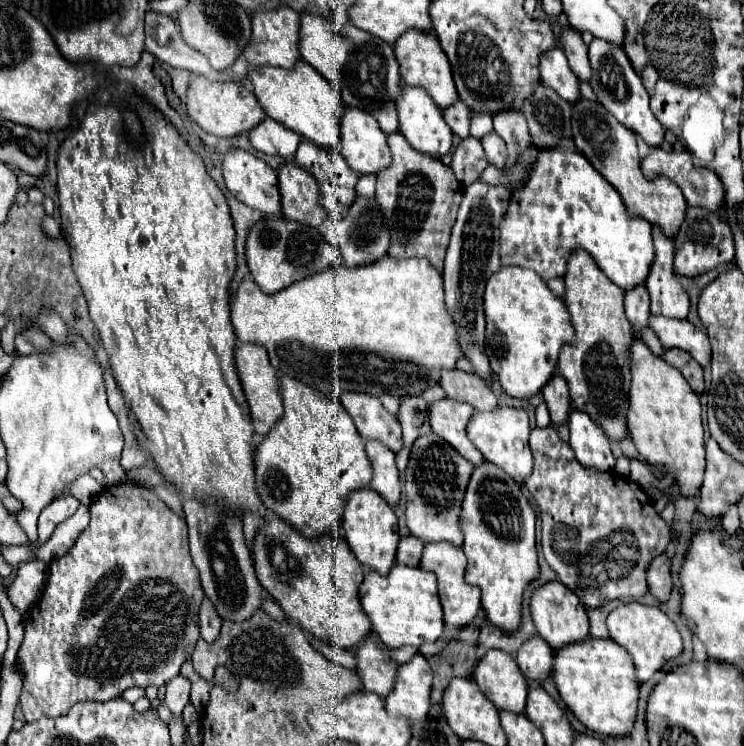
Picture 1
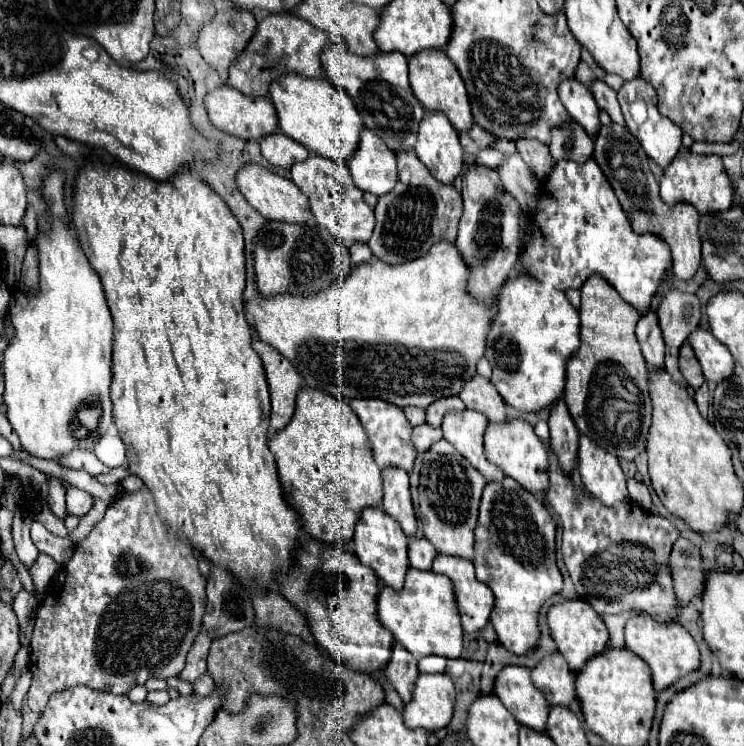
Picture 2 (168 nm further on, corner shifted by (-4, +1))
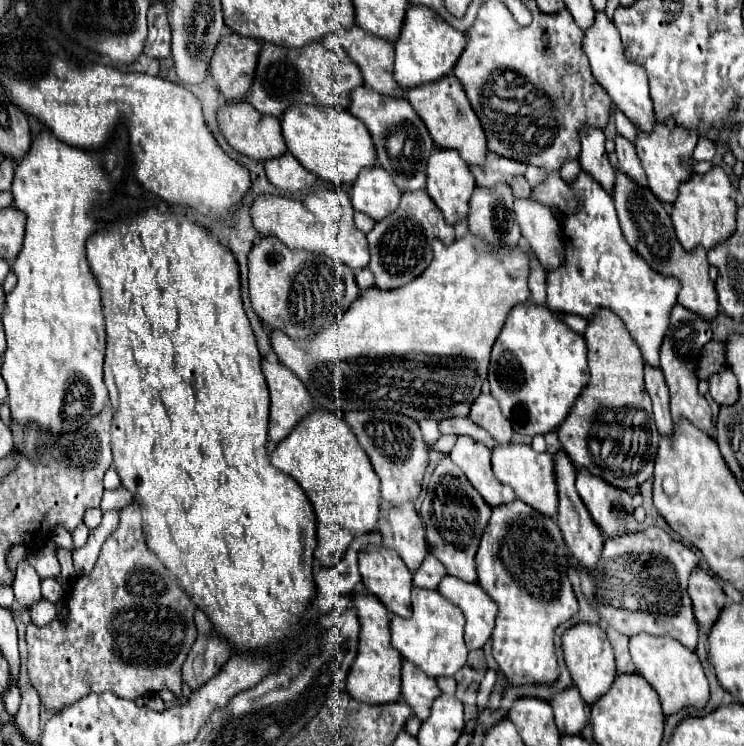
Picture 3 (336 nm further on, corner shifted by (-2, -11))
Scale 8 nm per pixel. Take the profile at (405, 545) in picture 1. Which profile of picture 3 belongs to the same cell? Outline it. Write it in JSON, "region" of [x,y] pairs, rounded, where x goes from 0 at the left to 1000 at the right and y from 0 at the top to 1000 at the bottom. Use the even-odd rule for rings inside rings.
{"region":[[[577,743],[569,751],[569,756],[560,761],[560,767],[555,767],[555,786],[585,791],[598,769],[601,769],[601,764],[595,761],[595,756],[585,745]]]}

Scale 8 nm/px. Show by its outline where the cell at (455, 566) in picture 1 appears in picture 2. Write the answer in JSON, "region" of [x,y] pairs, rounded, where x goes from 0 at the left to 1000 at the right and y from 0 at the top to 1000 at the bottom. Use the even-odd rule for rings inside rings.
{"region":[[[590,743],[582,751],[582,767],[598,769],[609,777],[622,845],[628,850],[649,845],[665,812],[665,799],[660,788],[655,788],[655,783],[638,775],[636,753],[614,748],[614,745]]]}

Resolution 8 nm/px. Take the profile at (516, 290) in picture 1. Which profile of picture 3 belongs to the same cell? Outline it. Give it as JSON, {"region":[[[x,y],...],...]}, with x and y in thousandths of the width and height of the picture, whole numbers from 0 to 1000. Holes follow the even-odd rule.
{"region":[[[695,408],[663,461],[657,488],[660,528],[690,576],[719,584],[751,574],[789,512],[789,461],[784,450],[770,445],[735,410]]]}

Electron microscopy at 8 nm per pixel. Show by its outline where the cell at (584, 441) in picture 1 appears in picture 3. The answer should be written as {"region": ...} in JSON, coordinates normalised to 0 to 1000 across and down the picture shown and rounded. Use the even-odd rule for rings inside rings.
{"region":[[[786,627],[776,633],[776,660],[789,678],[797,700],[816,716],[832,718],[856,713],[859,705],[851,694],[848,665],[843,657],[827,654],[819,646],[792,635]]]}

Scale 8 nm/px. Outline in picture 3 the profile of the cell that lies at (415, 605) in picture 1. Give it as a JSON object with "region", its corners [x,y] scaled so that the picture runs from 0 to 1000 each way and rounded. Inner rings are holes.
{"region":[[[555,788],[555,823],[552,828],[526,828],[526,863],[536,877],[563,893],[579,909],[609,906],[628,887],[628,866],[622,861],[622,820],[587,791]]]}

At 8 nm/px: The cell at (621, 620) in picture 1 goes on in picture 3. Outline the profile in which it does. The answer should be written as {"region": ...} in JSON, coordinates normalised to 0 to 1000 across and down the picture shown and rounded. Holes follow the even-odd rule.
{"region":[[[856,850],[845,858],[845,874],[851,882],[851,890],[856,893],[856,901],[880,922],[886,930],[891,957],[899,960],[905,954],[913,954],[923,946],[940,946],[945,949],[953,938],[953,917],[945,901],[945,893],[934,874],[921,869],[915,861],[899,855],[899,853],[875,853],[875,850]]]}

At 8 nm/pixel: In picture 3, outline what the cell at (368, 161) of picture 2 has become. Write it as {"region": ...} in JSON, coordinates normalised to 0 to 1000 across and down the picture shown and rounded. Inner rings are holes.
{"region":[[[488,225],[472,252],[472,273],[477,282],[496,287],[501,295],[517,292],[539,268],[539,255],[528,247],[528,239],[517,225]]]}

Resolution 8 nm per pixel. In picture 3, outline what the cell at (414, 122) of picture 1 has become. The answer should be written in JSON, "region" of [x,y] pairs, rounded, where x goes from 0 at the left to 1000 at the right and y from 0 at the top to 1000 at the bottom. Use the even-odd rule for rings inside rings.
{"region":[[[585,196],[579,201],[571,233],[574,233],[574,257],[582,265],[582,271],[590,276],[590,282],[595,284],[598,295],[603,300],[622,295],[628,290],[628,282],[630,282],[630,265],[633,265],[633,257],[638,252],[638,241],[630,231],[625,214],[620,214],[617,204],[606,201],[606,198]]]}

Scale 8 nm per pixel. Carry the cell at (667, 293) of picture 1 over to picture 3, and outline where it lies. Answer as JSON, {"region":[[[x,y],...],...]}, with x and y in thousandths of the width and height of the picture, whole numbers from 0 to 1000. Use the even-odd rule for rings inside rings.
{"region":[[[907,408],[905,416],[902,416],[897,448],[894,448],[891,461],[888,461],[888,496],[894,501],[899,528],[902,528],[902,558],[905,558],[905,563],[913,563],[913,558],[921,558],[937,574],[945,574],[948,579],[953,579],[953,584],[961,584],[961,579],[956,576],[953,542],[950,542],[950,536],[945,531],[940,531],[937,507],[934,507],[937,475],[942,472],[945,461],[950,461],[953,456],[956,456],[953,432],[948,426],[937,424],[934,418],[918,413],[915,408]]]}

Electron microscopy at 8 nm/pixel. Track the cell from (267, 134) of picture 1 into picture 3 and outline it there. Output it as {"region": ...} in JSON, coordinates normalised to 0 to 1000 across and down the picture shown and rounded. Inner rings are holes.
{"region":[[[383,204],[375,212],[364,212],[356,214],[356,233],[362,239],[362,244],[378,255],[386,257],[405,257],[405,255],[415,255],[426,236],[421,236],[415,228],[410,228],[399,212],[394,212],[388,204]]]}

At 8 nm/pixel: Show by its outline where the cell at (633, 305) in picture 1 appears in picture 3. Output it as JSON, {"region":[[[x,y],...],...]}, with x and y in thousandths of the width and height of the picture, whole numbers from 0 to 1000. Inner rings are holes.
{"region":[[[867,488],[867,520],[878,536],[878,558],[886,582],[902,582],[905,563],[899,555],[899,525],[888,493]]]}

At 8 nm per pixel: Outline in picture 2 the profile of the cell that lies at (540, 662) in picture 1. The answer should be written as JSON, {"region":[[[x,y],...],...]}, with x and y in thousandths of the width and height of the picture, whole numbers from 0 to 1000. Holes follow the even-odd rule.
{"region":[[[751,874],[738,877],[714,898],[719,920],[733,930],[741,946],[765,946],[776,936],[773,903]]]}

